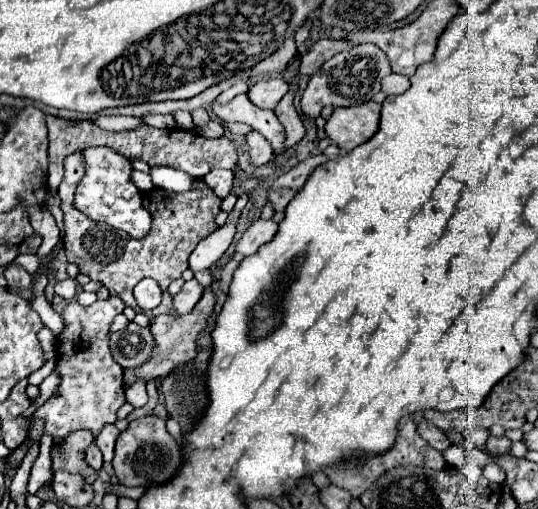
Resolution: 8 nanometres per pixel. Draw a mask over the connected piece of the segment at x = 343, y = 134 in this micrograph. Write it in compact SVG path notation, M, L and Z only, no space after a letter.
M365 102L351 108L335 108L327 120L325 132L341 150L353 150L367 142L379 126L381 104Z

